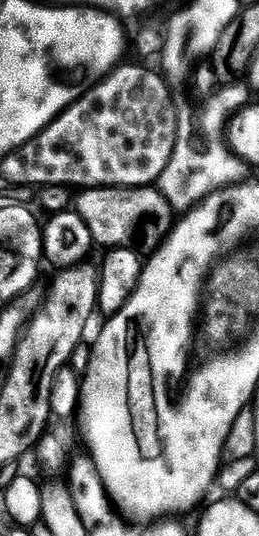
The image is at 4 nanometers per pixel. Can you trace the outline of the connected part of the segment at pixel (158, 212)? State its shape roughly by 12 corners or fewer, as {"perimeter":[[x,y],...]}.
{"perimeter":[[153,187],[82,190],[75,210],[98,248],[170,234],[174,207]]}

